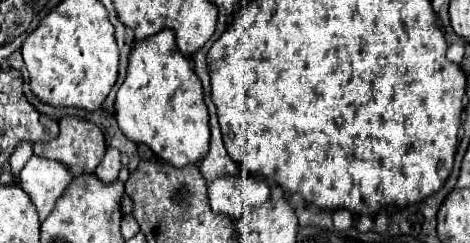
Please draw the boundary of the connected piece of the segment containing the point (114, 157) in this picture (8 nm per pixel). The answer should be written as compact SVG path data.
M107 147L103 161L95 169L95 177L99 177L99 181L103 181L103 183L111 183L111 181L117 181L119 169L121 169L119 151L113 149L113 147Z

